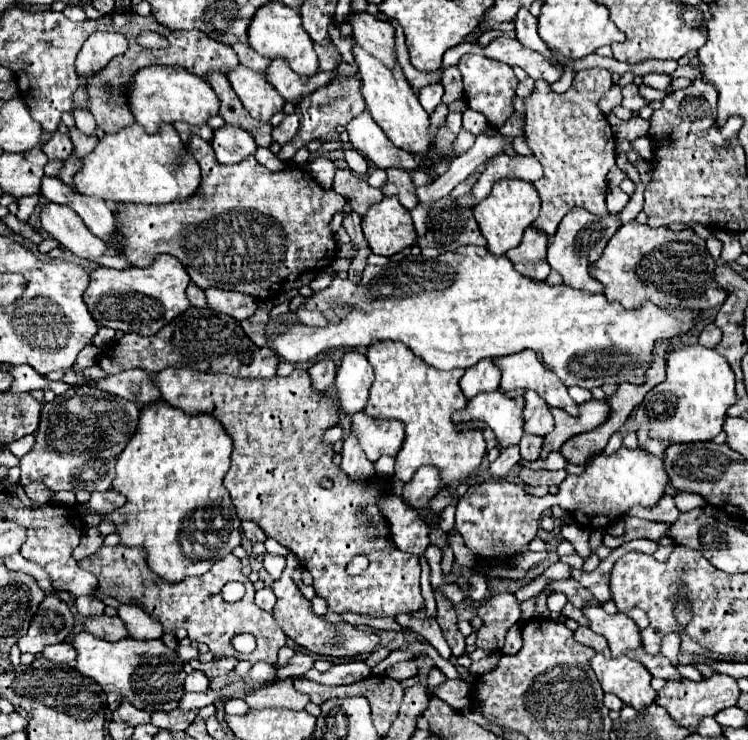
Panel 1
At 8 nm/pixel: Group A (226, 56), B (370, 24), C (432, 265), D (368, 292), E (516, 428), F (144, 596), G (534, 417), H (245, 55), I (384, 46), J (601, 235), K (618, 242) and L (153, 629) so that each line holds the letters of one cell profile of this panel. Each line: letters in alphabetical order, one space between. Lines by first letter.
A
B I
C D
E
F
G
H
J
K
L

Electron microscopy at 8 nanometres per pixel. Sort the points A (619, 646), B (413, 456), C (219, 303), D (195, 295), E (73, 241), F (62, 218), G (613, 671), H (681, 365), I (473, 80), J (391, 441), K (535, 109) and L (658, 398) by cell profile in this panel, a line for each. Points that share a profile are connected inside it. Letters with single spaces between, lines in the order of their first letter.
A
B
C
D
E F
G
H L
I
J
K

